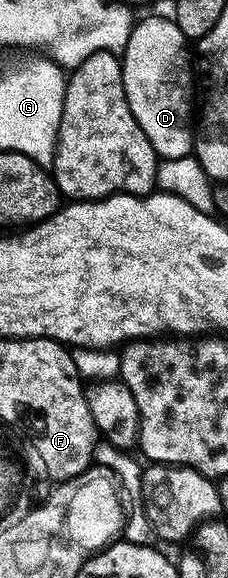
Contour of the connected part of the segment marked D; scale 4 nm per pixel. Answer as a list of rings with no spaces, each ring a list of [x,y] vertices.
[[[148,16],[145,20],[137,19],[133,23],[132,33],[122,53],[122,63],[126,102],[130,102],[130,114],[138,118],[138,126],[142,126],[142,134],[150,138],[150,146],[154,146],[157,157],[160,160],[173,160],[191,156],[194,152],[194,108],[192,112],[194,60],[190,55],[190,41],[182,34],[182,30],[178,30],[175,20],[164,16]]]

